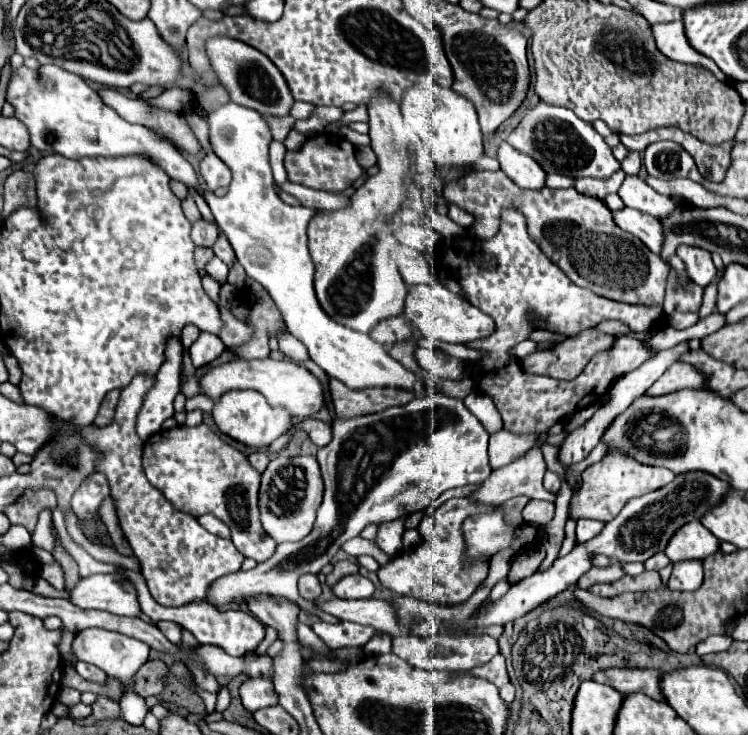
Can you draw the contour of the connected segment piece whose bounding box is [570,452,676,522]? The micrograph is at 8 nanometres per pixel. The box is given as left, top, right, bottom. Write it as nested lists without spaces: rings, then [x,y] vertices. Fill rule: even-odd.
[[[610,452],[604,456],[600,462],[588,466],[582,472],[582,488],[574,492],[572,502],[570,502],[570,516],[572,518],[594,518],[602,522],[610,522],[620,514],[620,508],[630,498],[644,496],[648,492],[654,492],[666,484],[670,484],[676,478],[674,472],[668,468],[656,468],[656,466],[646,466],[636,462],[634,458],[624,456],[622,452]]]

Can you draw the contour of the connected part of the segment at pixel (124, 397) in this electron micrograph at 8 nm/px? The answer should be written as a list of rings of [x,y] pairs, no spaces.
[[[144,374],[136,376],[120,394],[120,400],[118,400],[112,424],[104,426],[104,428],[88,426],[88,428],[82,428],[80,434],[86,438],[86,444],[92,446],[100,454],[96,458],[96,470],[102,472],[108,478],[110,496],[112,496],[114,506],[116,506],[120,528],[122,528],[126,540],[130,542],[136,558],[140,560],[142,576],[146,578],[146,584],[150,588],[152,598],[158,604],[162,604],[162,606],[184,606],[184,604],[192,604],[192,602],[210,602],[208,600],[210,584],[218,576],[226,576],[226,574],[238,572],[242,562],[244,562],[244,556],[240,556],[240,552],[236,552],[236,548],[234,548],[234,544],[230,540],[224,540],[224,538],[218,538],[218,536],[206,532],[198,524],[198,520],[194,516],[188,516],[186,512],[176,510],[164,498],[164,494],[158,488],[154,488],[148,482],[148,478],[144,476],[144,470],[142,470],[142,446],[144,444],[142,444],[142,440],[136,434],[136,414],[138,414],[138,408],[142,404],[144,394],[148,392],[148,388],[152,384],[154,384],[152,376],[144,376]]]

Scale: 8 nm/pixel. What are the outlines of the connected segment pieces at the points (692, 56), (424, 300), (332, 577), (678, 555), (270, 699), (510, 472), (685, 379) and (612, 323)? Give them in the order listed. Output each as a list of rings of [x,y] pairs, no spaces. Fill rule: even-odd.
[[[668,22],[668,24],[652,24],[652,34],[656,40],[658,50],[676,60],[676,62],[684,62],[684,64],[694,64],[694,66],[702,66],[706,70],[712,70],[712,74],[718,80],[726,80],[726,76],[716,68],[716,64],[708,58],[702,56],[700,52],[696,52],[690,44],[688,38],[684,34],[684,26],[682,22]]]
[[[440,282],[408,286],[406,304],[404,304],[404,318],[408,322],[416,324],[416,328],[422,332],[422,336],[432,342],[442,340],[442,342],[452,342],[452,344],[466,344],[472,340],[486,338],[494,332],[494,320],[490,316],[486,316],[476,306],[472,306],[468,300],[452,294]]]
[[[350,560],[336,562],[336,564],[334,564],[334,570],[326,576],[326,584],[328,584],[328,586],[334,586],[342,576],[346,576],[346,574],[356,574],[356,572],[358,572],[358,564],[356,564],[356,562],[350,562]]]
[[[692,520],[692,524],[684,524],[676,536],[668,542],[668,548],[664,550],[666,556],[672,562],[678,560],[704,560],[706,556],[714,554],[720,548],[720,542],[716,536],[706,530],[698,520]]]
[[[246,678],[244,684],[240,686],[240,698],[246,710],[256,712],[260,708],[268,708],[278,704],[274,684],[270,678]]]
[[[532,448],[530,452],[526,452],[524,456],[516,458],[512,464],[506,464],[502,468],[492,470],[492,474],[488,476],[488,480],[484,480],[468,498],[478,502],[478,504],[492,504],[492,506],[500,506],[510,498],[516,496],[528,496],[528,498],[538,498],[538,500],[556,501],[556,495],[548,492],[543,486],[544,472],[546,472],[546,462],[542,458],[540,448]]]
[[[674,362],[648,390],[648,396],[662,396],[662,394],[670,394],[670,392],[678,392],[682,388],[704,388],[706,378],[696,372],[696,368],[688,366],[688,364],[680,364]]]
[[[608,320],[608,322],[602,322],[596,326],[600,332],[606,332],[606,334],[628,334],[630,328],[626,324],[620,324],[620,320]]]

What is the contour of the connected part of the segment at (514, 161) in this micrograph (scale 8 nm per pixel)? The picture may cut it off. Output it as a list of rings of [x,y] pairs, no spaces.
[[[502,142],[498,146],[498,162],[502,172],[510,176],[510,180],[516,182],[520,188],[528,188],[528,190],[544,188],[546,172],[540,168],[540,164],[530,156],[518,152],[510,144]]]

